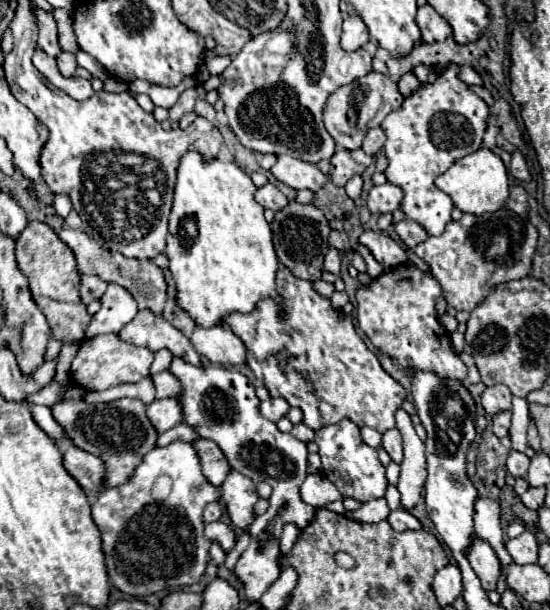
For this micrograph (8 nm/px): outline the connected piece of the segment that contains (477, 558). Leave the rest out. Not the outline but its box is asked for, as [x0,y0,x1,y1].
[467,536,501,592]

